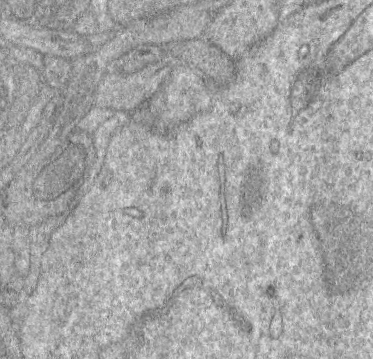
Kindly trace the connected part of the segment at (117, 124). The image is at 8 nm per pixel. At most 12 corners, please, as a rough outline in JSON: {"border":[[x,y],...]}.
{"border":[[125,111],[104,121],[92,135],[95,159],[90,188],[102,169],[111,137],[125,125]]}

